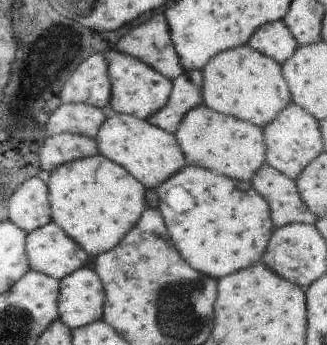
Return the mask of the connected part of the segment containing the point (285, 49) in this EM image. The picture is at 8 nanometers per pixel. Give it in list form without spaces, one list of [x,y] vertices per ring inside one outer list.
[[[282,20],[262,24],[253,32],[248,45],[253,50],[269,56],[281,64],[285,60],[289,60],[298,47],[295,37]]]

